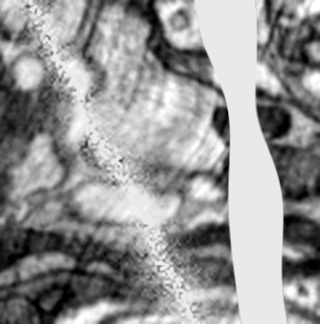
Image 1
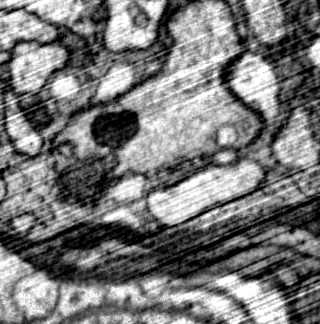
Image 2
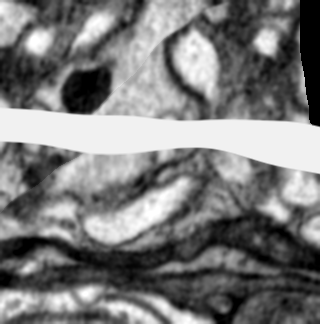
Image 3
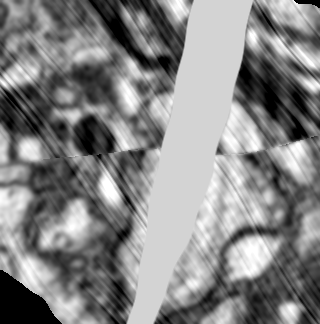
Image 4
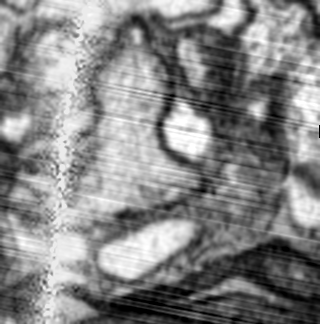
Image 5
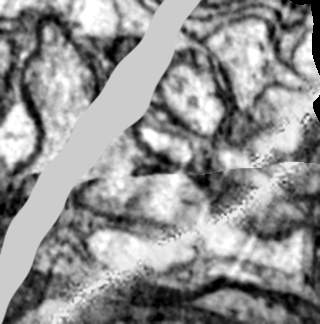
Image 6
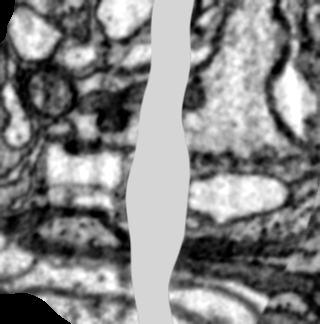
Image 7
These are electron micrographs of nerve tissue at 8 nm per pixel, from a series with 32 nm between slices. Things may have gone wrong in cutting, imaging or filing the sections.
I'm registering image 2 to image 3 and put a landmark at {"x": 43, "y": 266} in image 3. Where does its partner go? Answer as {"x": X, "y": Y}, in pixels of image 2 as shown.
{"x": 106, "y": 255}

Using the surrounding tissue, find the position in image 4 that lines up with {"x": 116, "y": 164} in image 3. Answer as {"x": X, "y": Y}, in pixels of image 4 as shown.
{"x": 237, "y": 169}

